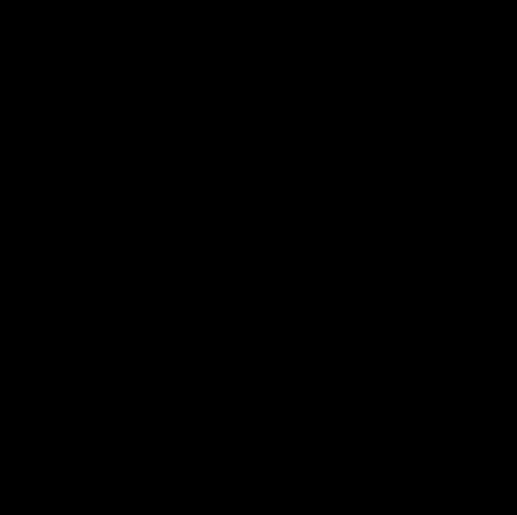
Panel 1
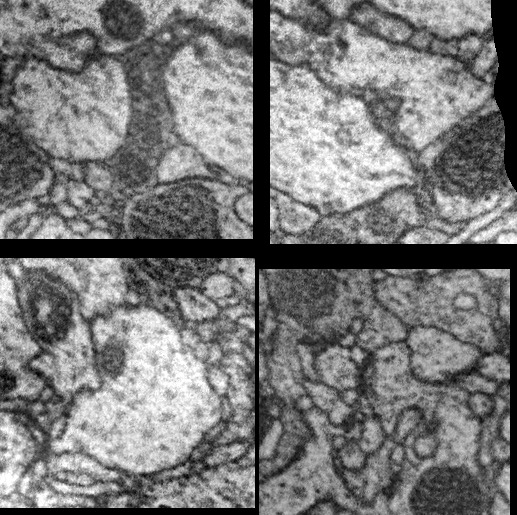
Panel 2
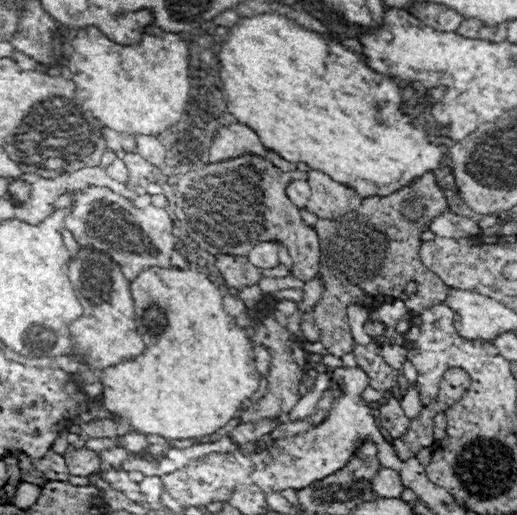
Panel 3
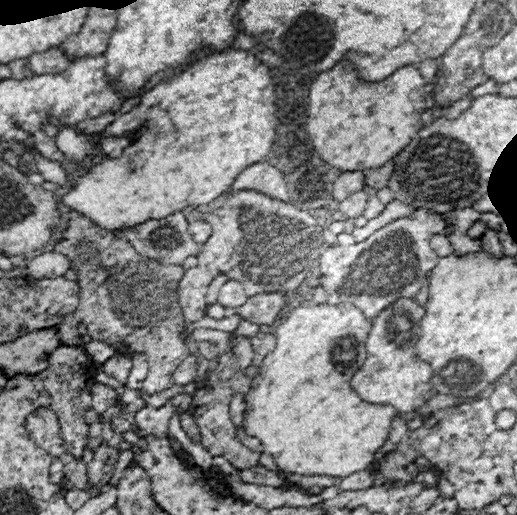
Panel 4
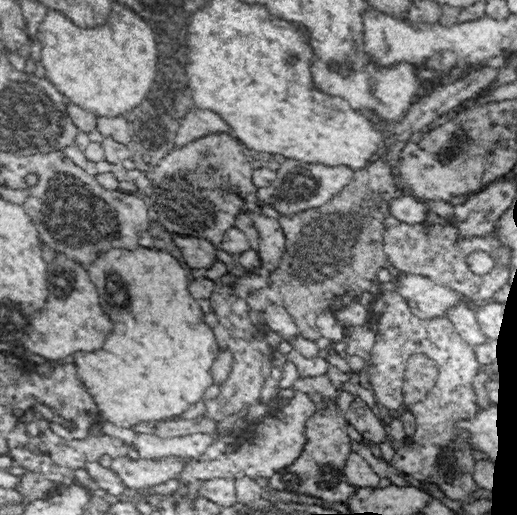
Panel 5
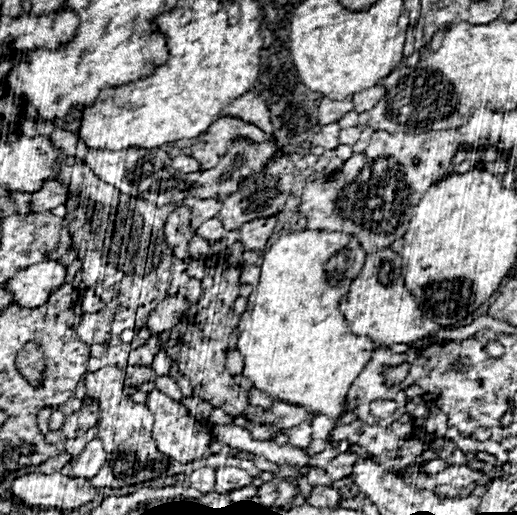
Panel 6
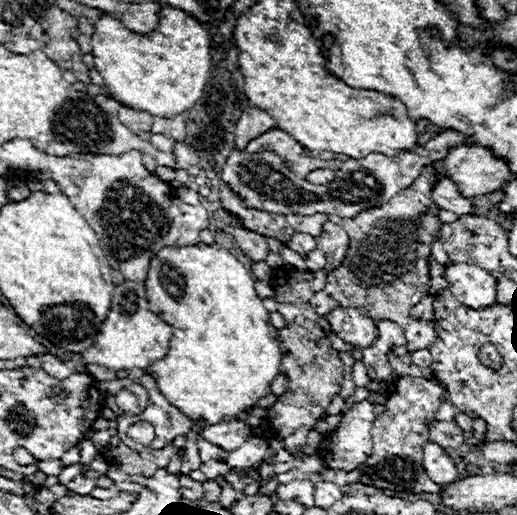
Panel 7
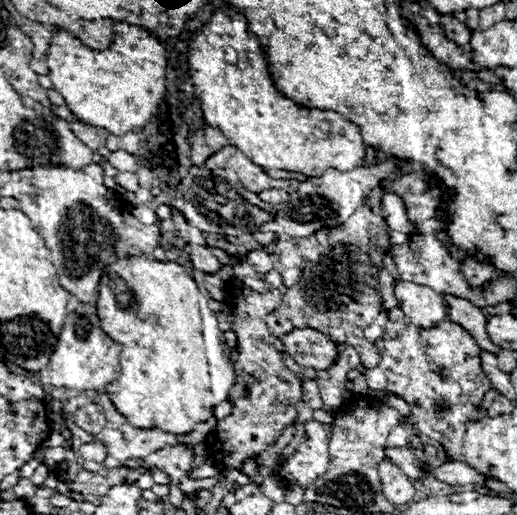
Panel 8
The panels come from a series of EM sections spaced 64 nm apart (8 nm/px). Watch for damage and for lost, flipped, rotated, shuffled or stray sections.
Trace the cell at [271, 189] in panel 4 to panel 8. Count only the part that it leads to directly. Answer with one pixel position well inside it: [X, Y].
[206, 141]

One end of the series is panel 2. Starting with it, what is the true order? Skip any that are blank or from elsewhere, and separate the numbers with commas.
2, 3, 4, 5, 6, 7, 8

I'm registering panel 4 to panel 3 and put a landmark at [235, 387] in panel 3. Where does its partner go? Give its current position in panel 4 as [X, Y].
[262, 427]

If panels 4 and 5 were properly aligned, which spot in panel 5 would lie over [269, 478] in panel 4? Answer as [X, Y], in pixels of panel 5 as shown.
[194, 426]

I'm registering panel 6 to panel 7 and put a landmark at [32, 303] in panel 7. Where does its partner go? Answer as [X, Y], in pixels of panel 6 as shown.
[483, 272]

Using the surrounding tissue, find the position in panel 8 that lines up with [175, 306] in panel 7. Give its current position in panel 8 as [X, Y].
[130, 326]

